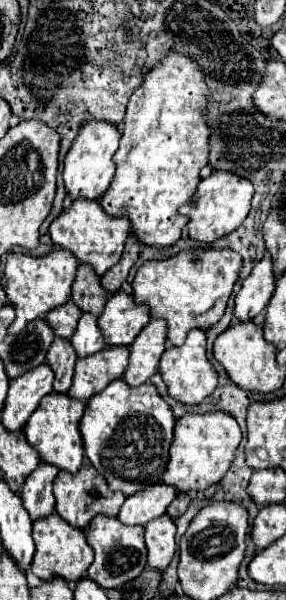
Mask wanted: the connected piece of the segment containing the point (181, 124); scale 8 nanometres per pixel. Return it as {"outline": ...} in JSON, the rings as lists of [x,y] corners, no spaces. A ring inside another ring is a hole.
{"outline":[[[170,51],[130,97],[120,149],[114,155],[116,175],[100,205],[110,217],[126,217],[132,235],[146,247],[170,247],[186,229],[186,217],[178,213],[178,207],[192,201],[200,169],[208,163],[206,93],[208,85],[200,67],[190,57]]]}

